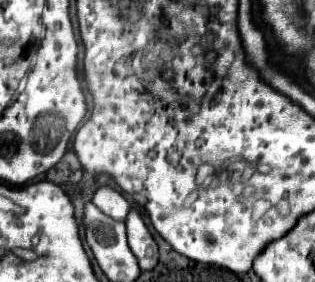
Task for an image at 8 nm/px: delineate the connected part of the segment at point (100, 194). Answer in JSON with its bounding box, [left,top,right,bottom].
[92,189,130,221]

